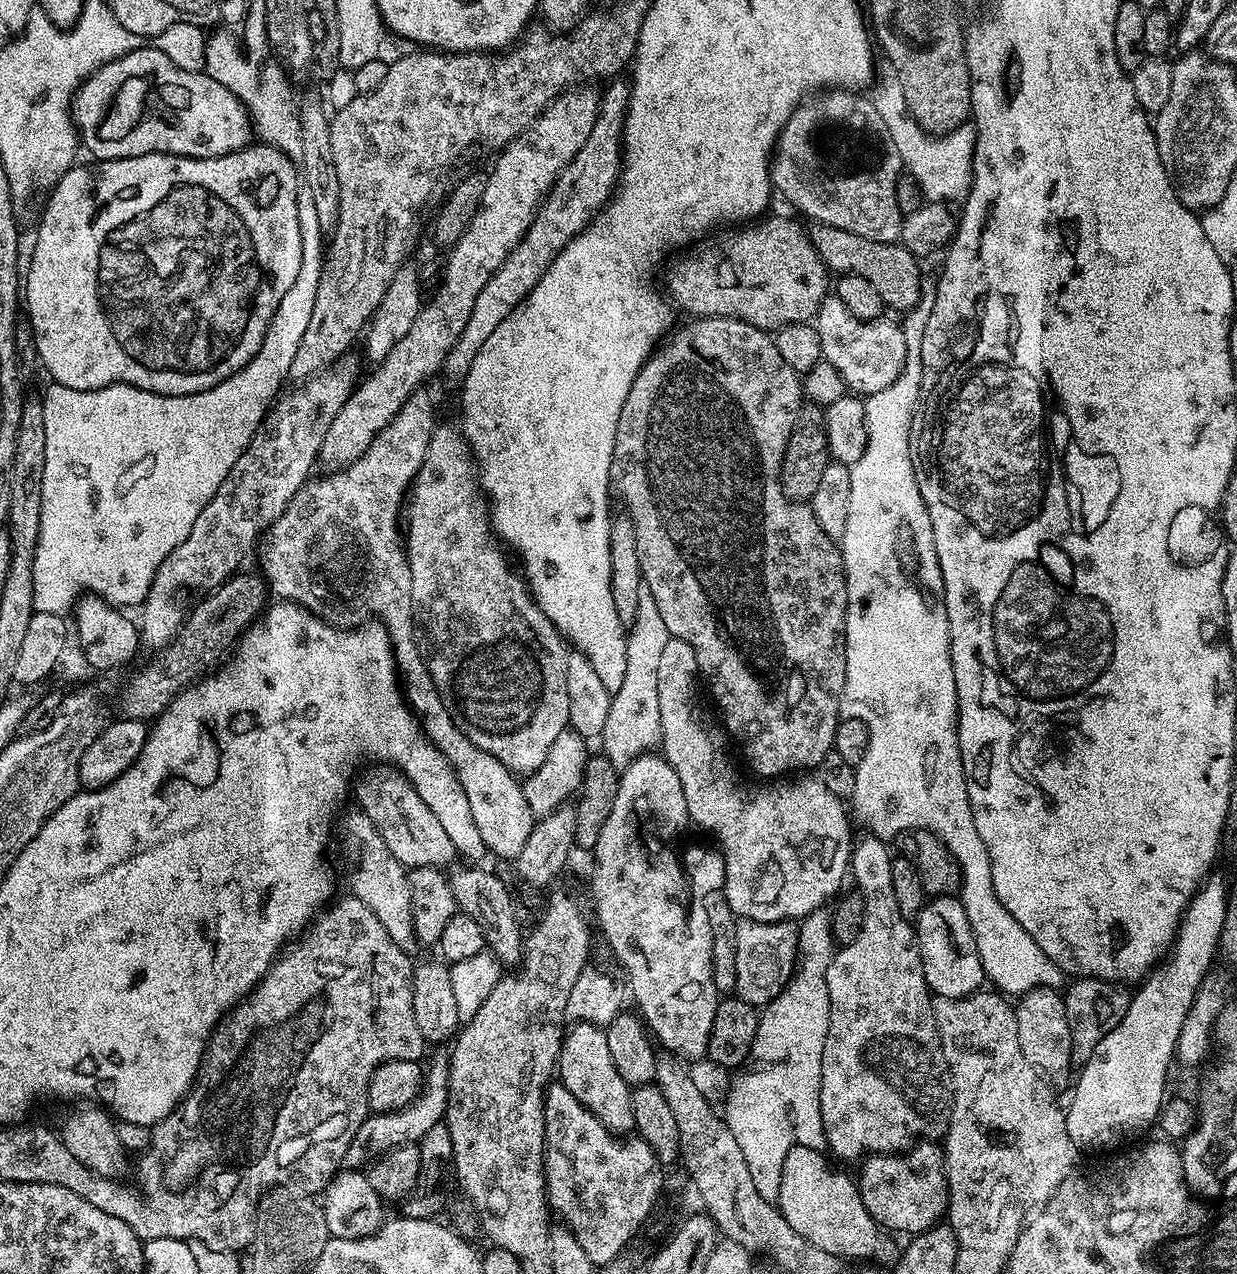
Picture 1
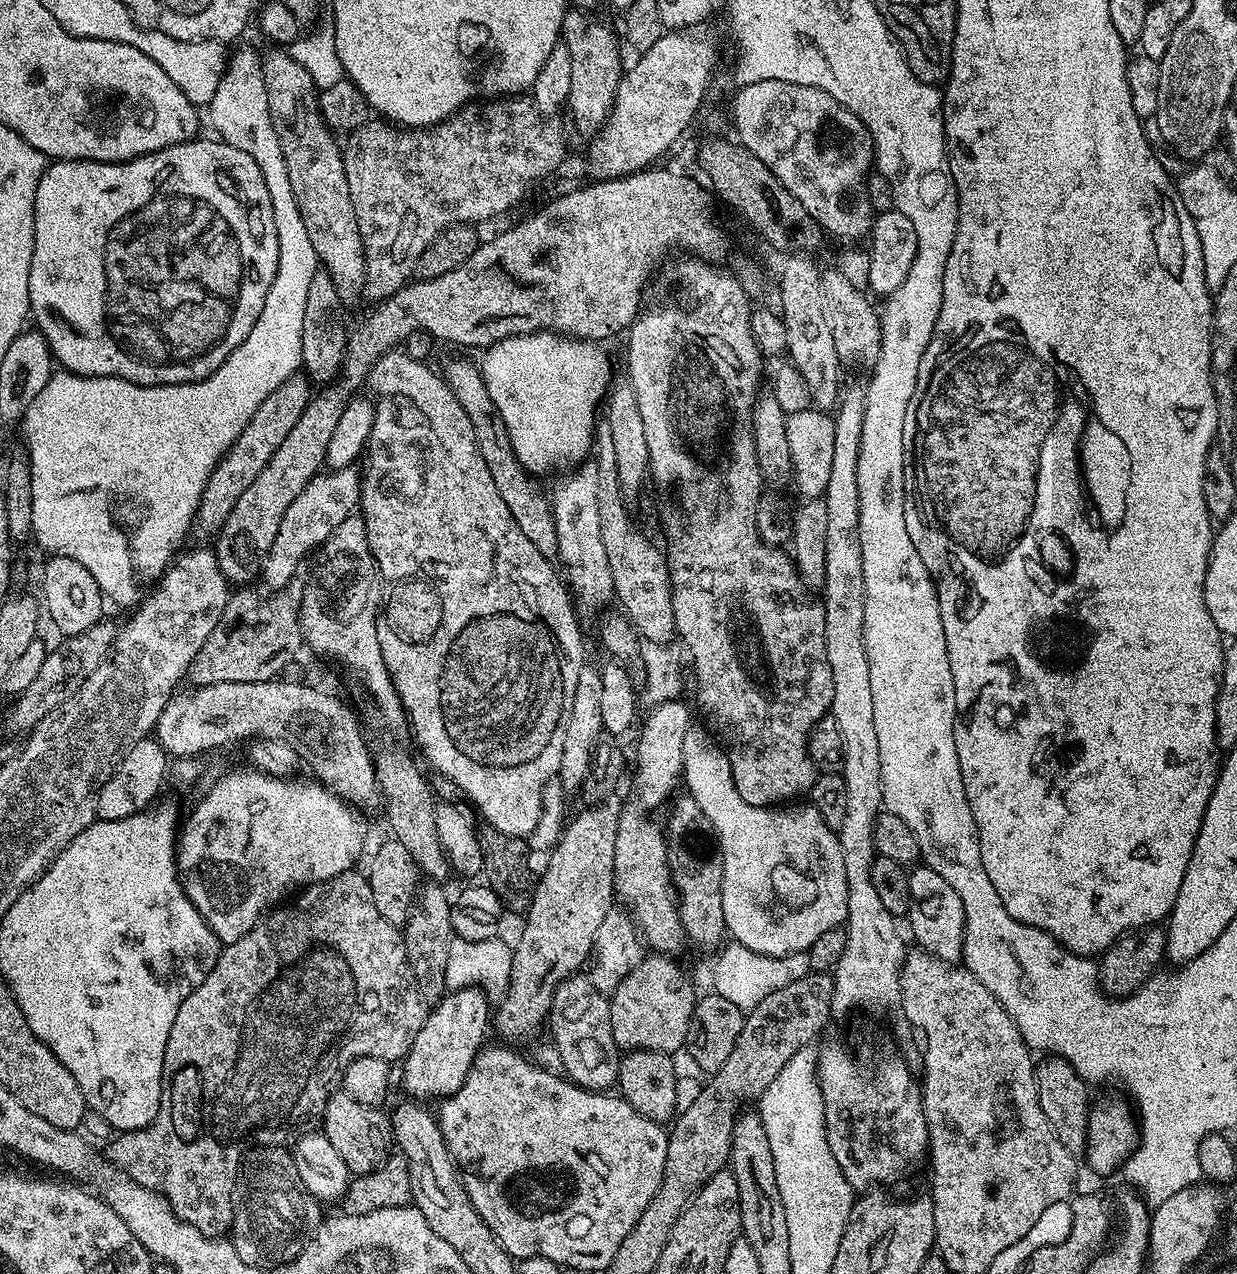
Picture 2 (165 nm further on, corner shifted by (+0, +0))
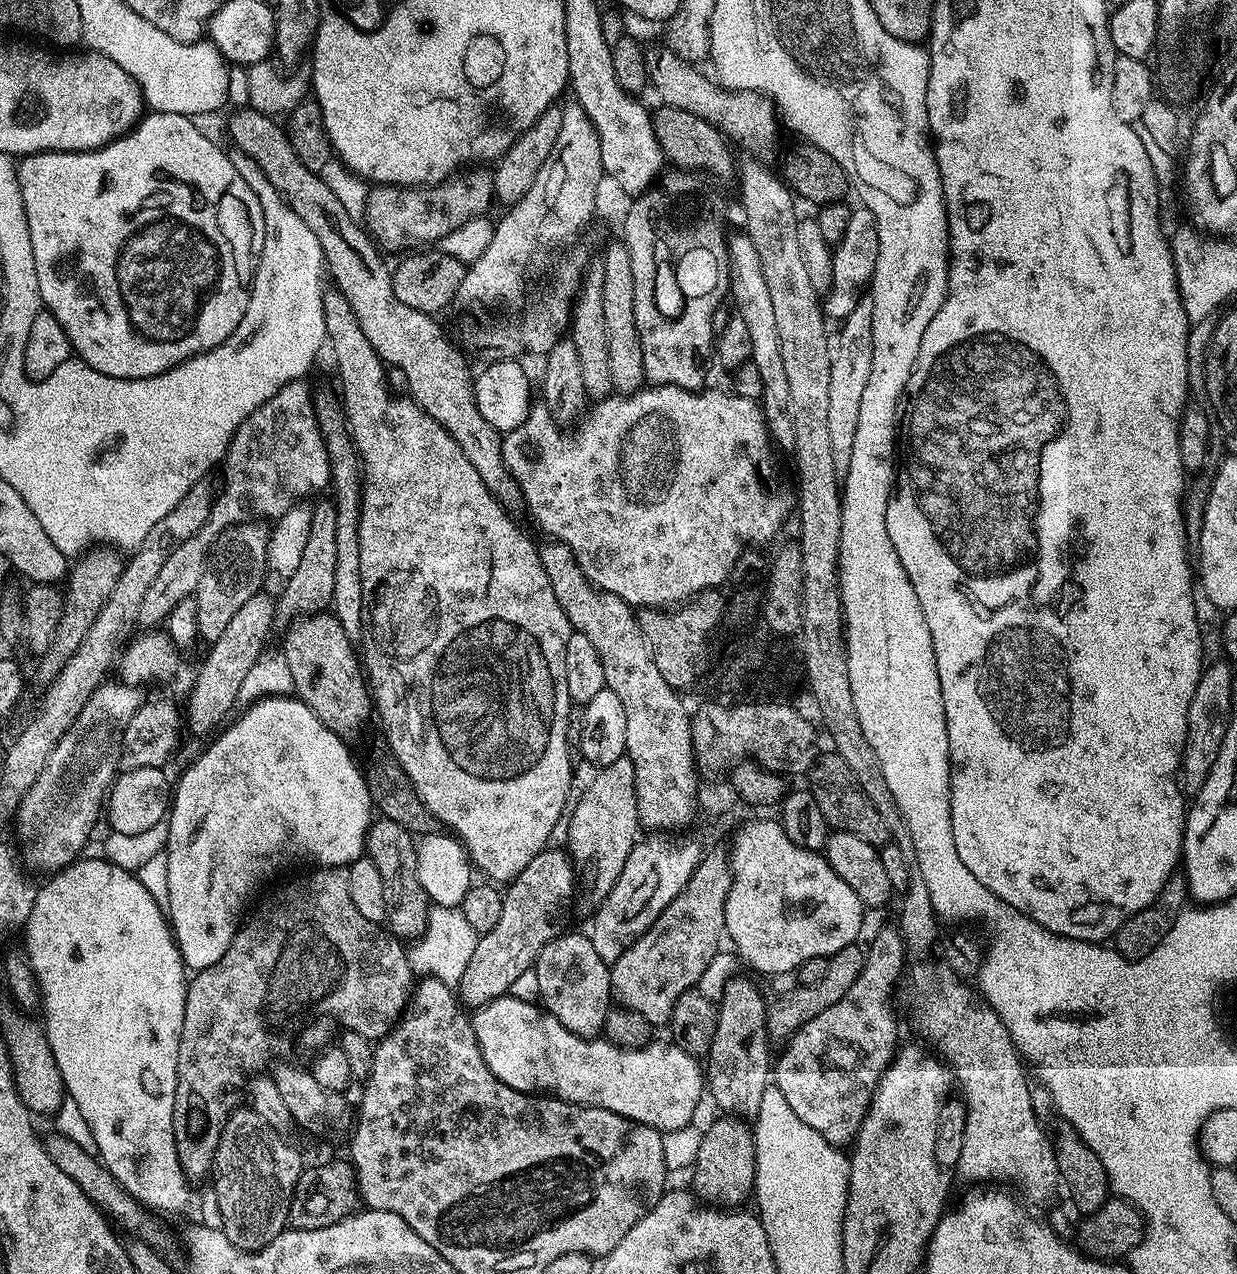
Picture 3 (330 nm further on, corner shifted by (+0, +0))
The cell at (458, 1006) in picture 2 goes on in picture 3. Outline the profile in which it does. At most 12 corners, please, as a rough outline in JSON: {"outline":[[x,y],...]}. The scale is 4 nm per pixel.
{"outline":[[550,846],[505,889],[456,985],[475,1010],[507,995],[561,933],[576,892]]}

